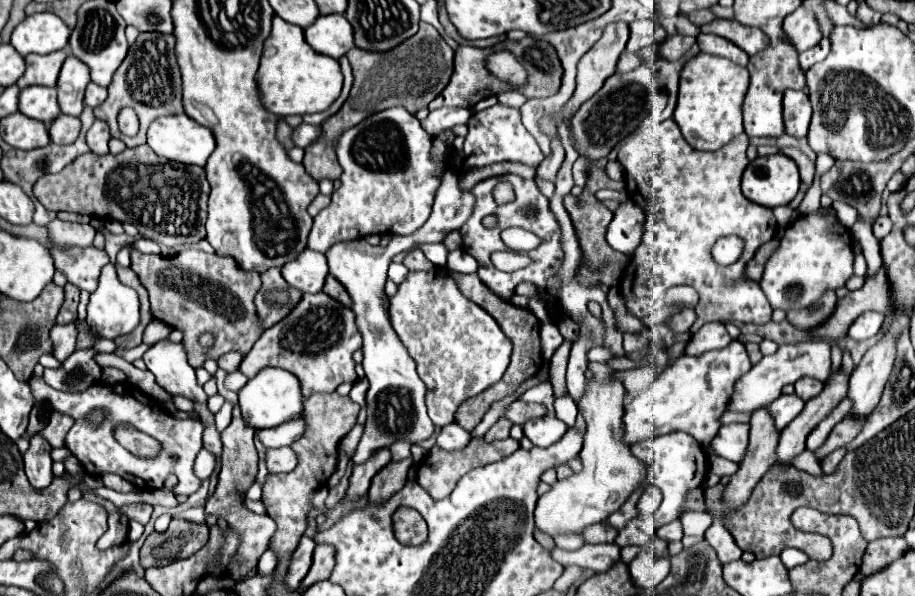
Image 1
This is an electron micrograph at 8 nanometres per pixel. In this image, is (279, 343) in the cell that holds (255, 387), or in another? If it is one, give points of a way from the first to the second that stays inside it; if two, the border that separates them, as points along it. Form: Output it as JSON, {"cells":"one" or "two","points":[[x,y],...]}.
{"cells":"two","points":[[249,377],[256,376],[260,370],[267,367],[283,368],[298,378],[300,390],[303,399],[305,399]]}

